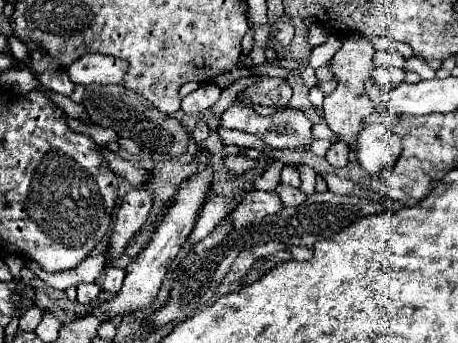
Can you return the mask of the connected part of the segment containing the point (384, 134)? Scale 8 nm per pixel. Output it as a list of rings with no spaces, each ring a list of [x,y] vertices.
[[[367,125],[361,131],[357,161],[367,175],[381,175],[401,155],[401,139],[385,125]]]

